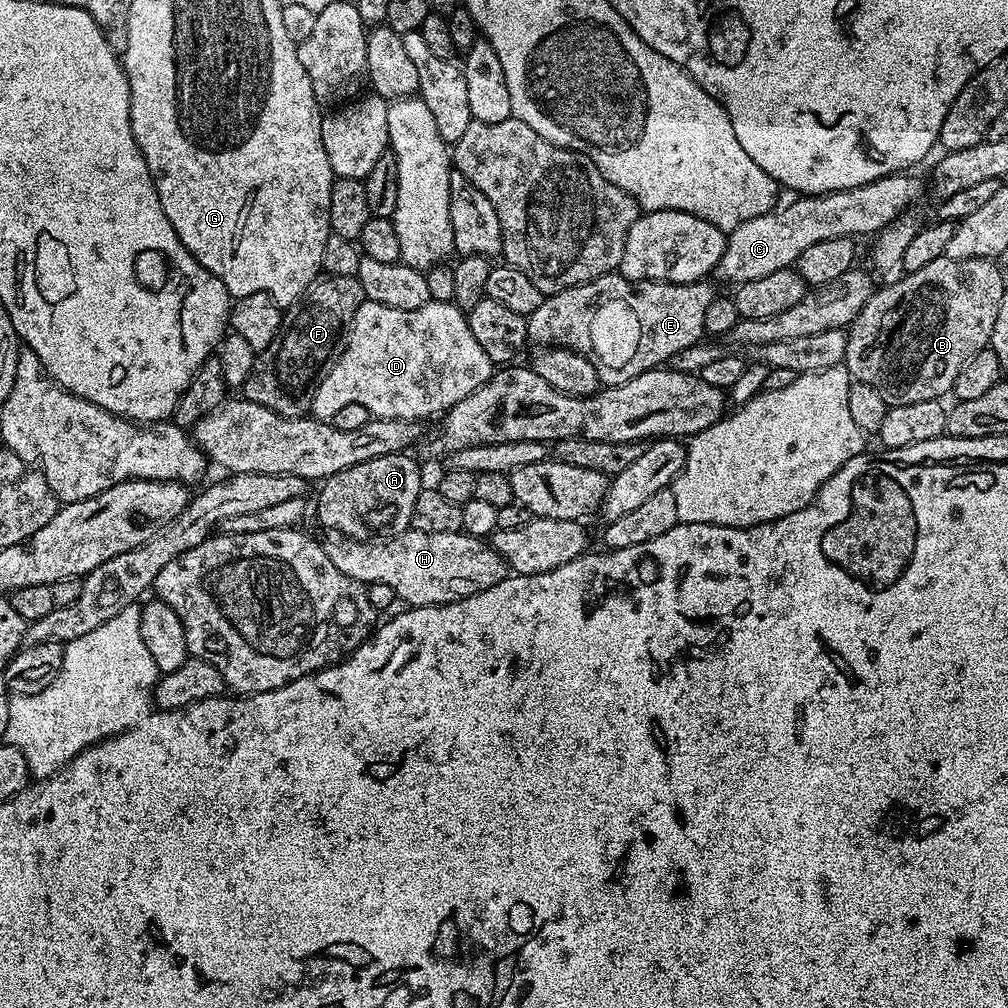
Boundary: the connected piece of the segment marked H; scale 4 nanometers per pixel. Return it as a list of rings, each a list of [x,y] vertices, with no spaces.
[[[407,530],[408,532],[404,532],[401,534],[401,536],[392,536],[389,538],[389,540],[384,540],[381,542],[381,544],[368,544],[372,542],[365,542],[363,539],[360,538],[332,538],[336,540],[327,541],[327,543],[324,544],[324,549],[326,550],[326,554],[330,558],[330,562],[334,562],[334,566],[338,566],[338,570],[342,570],[342,574],[346,574],[351,580],[359,580],[361,584],[367,586],[369,584],[385,584],[386,586],[390,586],[392,589],[395,590],[397,597],[401,601],[405,600],[405,605],[408,606],[423,606],[425,604],[446,604],[449,600],[458,600],[461,596],[473,596],[474,594],[478,594],[482,590],[486,590],[490,586],[494,586],[498,583],[499,580],[503,580],[506,575],[506,565],[504,563],[504,559],[500,556],[499,552],[496,551],[495,547],[489,546],[488,548],[486,545],[484,545],[485,541],[483,539],[477,538],[474,535],[471,534],[461,534],[460,532],[450,532],[448,534],[426,534],[425,532],[417,532],[415,530]]]

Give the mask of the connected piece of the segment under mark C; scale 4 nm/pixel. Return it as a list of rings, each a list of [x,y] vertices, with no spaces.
[[[896,173],[850,191],[800,196],[788,206],[781,205],[765,215],[740,223],[727,235],[726,250],[716,266],[715,277],[739,286],[772,274],[774,270],[791,267],[804,250],[816,243],[834,238],[875,235],[899,219],[909,209],[907,207],[923,194],[924,188],[926,192],[925,181],[923,184],[912,175],[916,174]]]

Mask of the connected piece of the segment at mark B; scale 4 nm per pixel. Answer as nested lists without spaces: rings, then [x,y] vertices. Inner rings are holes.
[[[945,255],[926,262],[919,275],[940,276],[940,281],[929,292],[911,297],[912,305],[904,321],[893,330],[892,337],[873,345],[865,360],[855,365],[855,379],[874,386],[889,408],[947,397],[954,378],[958,378],[958,370],[978,350],[989,347],[994,326],[1002,319],[1004,276],[996,264],[999,263],[991,259],[952,260]]]

